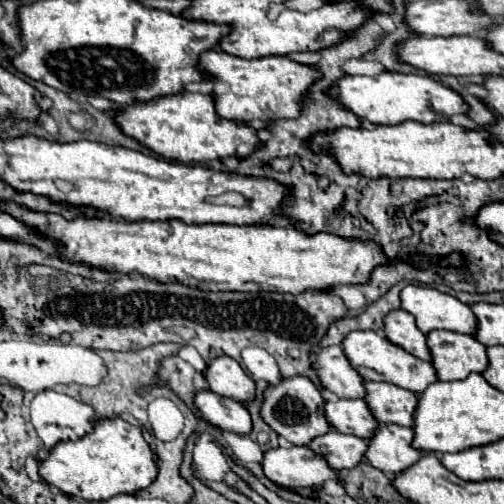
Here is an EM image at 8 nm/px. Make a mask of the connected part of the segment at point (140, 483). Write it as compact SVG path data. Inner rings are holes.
M111 418L111 420L99 420L93 428L91 434L85 434L79 440L67 440L59 442L51 452L47 460L39 462L39 474L47 484L55 484L63 494L71 494L75 498L85 498L85 500L95 500L103 502L109 500L117 494L135 494L143 488L147 488L151 482L157 478L157 456L149 442L143 436L141 426L133 426L121 418Z

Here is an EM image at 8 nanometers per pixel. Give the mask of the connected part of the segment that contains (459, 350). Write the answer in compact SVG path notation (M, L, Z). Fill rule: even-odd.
M433 330L427 334L427 346L431 350L439 380L465 380L471 372L481 374L489 368L485 346L477 344L473 336Z

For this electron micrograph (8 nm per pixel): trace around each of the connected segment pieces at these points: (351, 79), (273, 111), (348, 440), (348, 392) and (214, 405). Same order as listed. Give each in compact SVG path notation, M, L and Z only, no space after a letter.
M383 72L379 76L345 76L331 90L345 108L355 112L361 120L375 124L401 124L415 120L421 124L435 124L437 120L449 120L455 114L467 114L469 104L453 88L433 80L431 76Z
M213 48L201 54L199 62L201 70L213 82L215 108L221 118L227 120L281 120L301 116L301 100L305 92L309 92L311 84L321 80L323 72L317 66L295 62L287 56L265 56L265 58L239 58L223 52L221 48Z
M337 430L311 440L309 448L323 456L335 470L355 468L365 458L365 440L357 440L357 436L345 436Z
M329 346L321 348L315 354L313 368L321 378L323 388L337 394L339 398L363 398L365 384L363 376L357 376L353 368L349 368L349 360L345 360L345 352L341 352L341 346Z
M207 390L207 392L197 392L195 406L199 408L201 416L209 424L213 424L221 430L227 430L233 434L249 434L253 430L249 410L237 400L223 398L223 396Z

